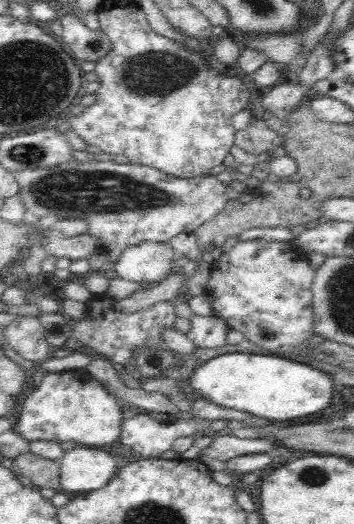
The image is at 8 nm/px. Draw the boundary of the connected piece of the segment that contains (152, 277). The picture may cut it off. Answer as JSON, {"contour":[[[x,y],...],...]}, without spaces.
{"contour":[[[147,241],[127,249],[119,262],[111,267],[119,274],[119,278],[148,286],[169,277],[175,256],[169,245]]]}

